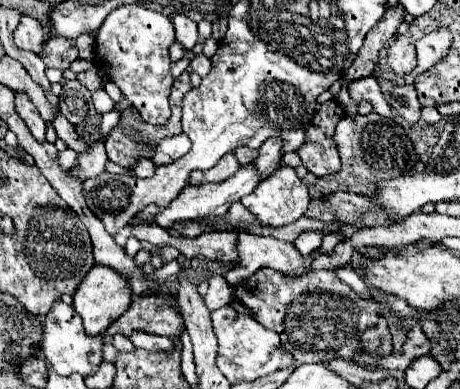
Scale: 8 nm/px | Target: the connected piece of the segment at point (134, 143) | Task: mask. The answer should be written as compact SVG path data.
M178 84L178 102L174 102L174 98L170 98L172 102L172 118L168 120L166 126L152 126L152 124L146 124L138 110L136 108L128 108L126 114L122 114L122 120L120 124L106 136L106 152L108 152L108 158L118 164L118 166L132 166L136 162L136 158L152 158L154 150L156 150L156 144L168 136L176 136L182 132L182 126L180 126L180 114L182 114L182 94L190 90L190 84Z

